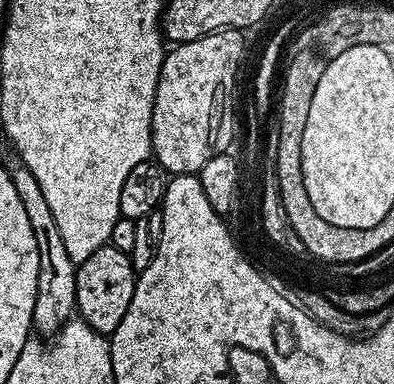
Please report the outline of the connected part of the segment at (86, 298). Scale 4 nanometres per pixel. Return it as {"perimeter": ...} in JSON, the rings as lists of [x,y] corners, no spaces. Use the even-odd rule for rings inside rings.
{"perimeter":[[[112,244],[99,248],[92,256],[87,256],[77,267],[77,283],[75,296],[77,297],[76,313],[95,332],[111,336],[115,328],[119,328],[119,320],[123,320],[127,308],[131,305],[131,296],[135,292],[135,284],[139,277],[138,271],[133,268],[132,257]]]}

